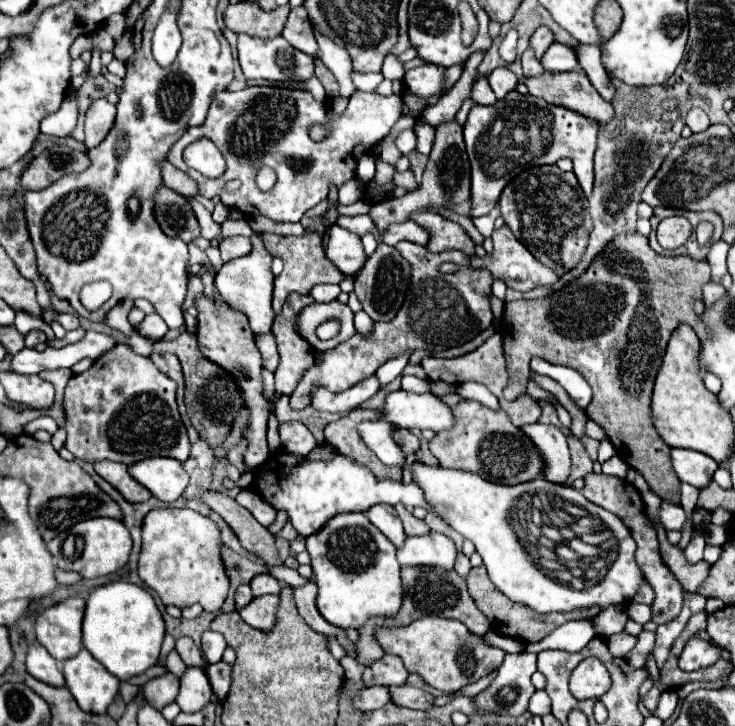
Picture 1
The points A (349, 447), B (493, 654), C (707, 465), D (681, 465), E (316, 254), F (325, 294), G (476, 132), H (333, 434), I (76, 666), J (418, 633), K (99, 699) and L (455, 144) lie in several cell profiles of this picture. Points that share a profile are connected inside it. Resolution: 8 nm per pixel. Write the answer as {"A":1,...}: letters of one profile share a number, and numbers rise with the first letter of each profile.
{"A":1,"B":2,"C":3,"D":3,"E":4,"F":5,"G":6,"H":1,"I":7,"J":2,"K":7,"L":8}

